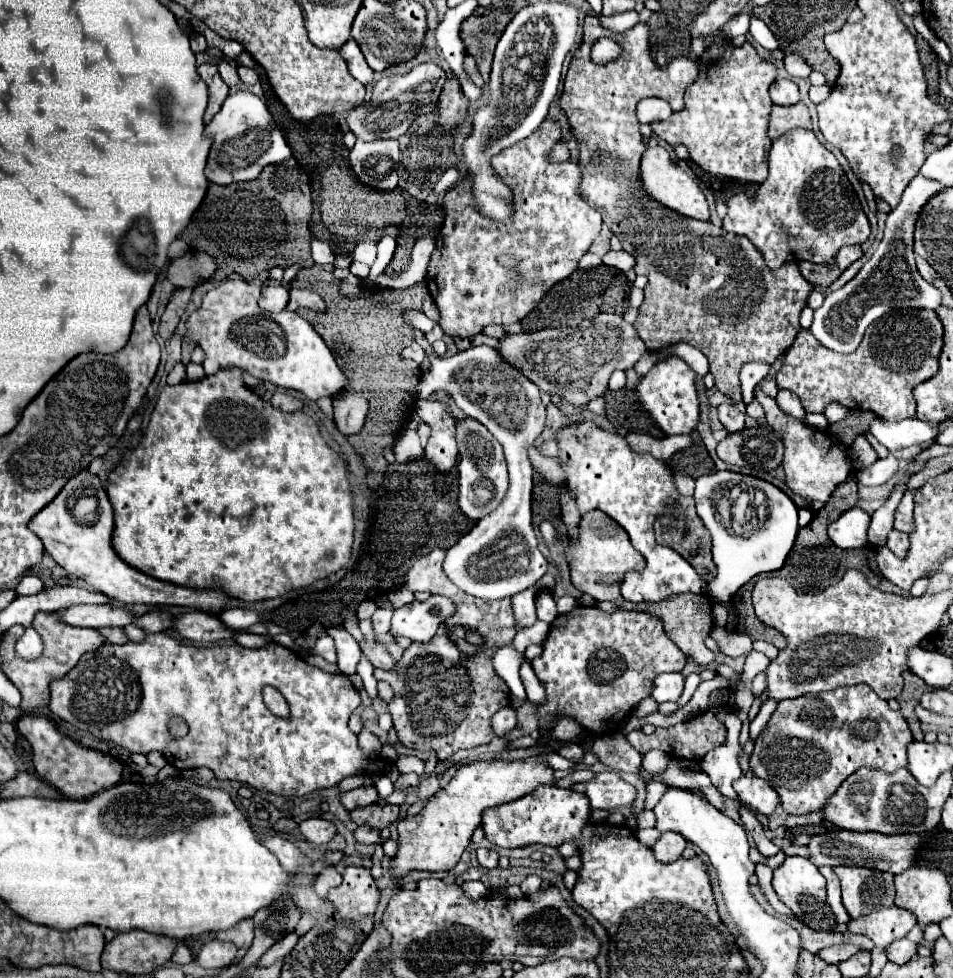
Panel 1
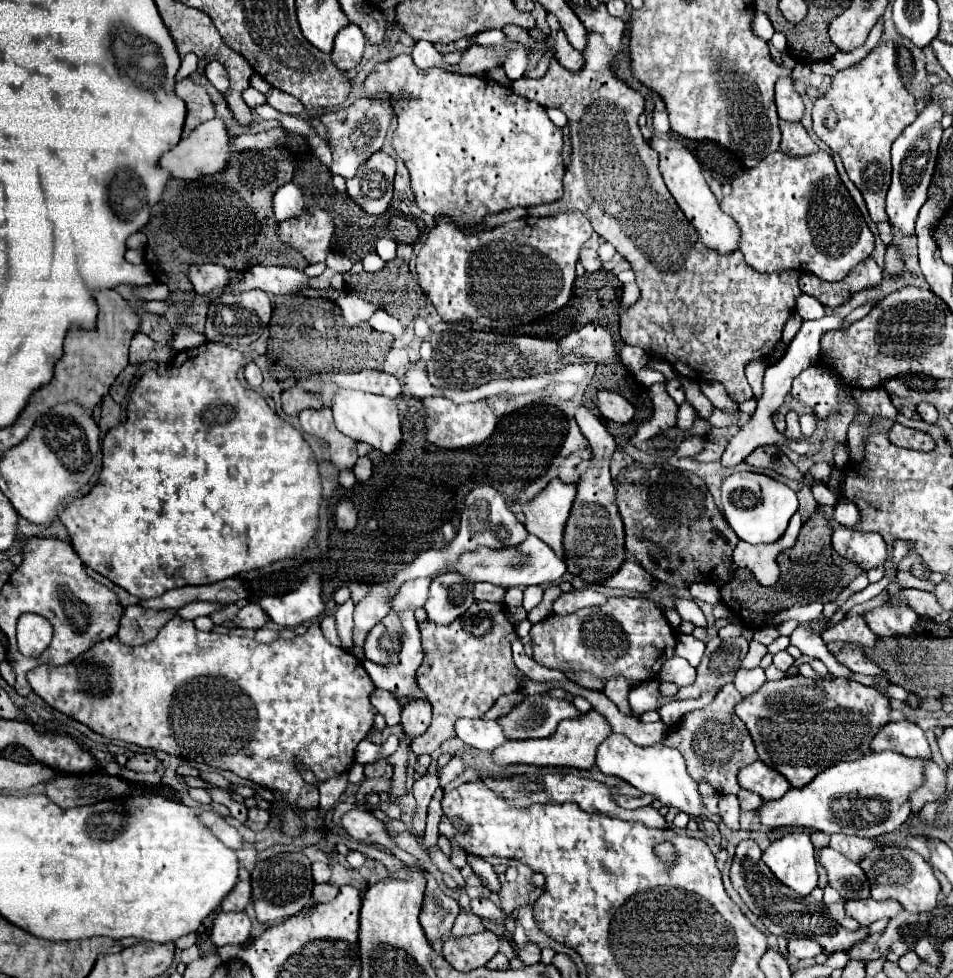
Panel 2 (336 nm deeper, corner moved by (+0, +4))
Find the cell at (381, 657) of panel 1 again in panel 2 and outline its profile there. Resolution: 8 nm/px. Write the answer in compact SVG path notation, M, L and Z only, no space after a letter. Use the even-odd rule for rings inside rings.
M408 698L408 704L402 706L402 722L400 724L404 728L404 734L408 734L408 738L412 740L418 734L426 732L430 718L432 718L430 702L426 702L422 698L414 698L414 702L410 702L410 698Z

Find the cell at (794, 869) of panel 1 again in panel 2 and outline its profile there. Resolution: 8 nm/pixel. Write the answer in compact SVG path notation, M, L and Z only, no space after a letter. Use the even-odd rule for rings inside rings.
M804 832L786 834L772 842L768 850L762 852L762 862L800 898L808 896L818 886L814 848L810 836Z

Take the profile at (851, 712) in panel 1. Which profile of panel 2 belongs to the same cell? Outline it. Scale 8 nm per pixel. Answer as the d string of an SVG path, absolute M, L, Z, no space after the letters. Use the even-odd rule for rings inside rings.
M798 674L776 682L766 682L756 694L744 698L742 704L736 706L736 716L746 724L760 760L782 774L792 788L804 788L826 768L844 760L856 760L870 752L872 738L890 722L890 702L876 688L854 680L814 680Z

